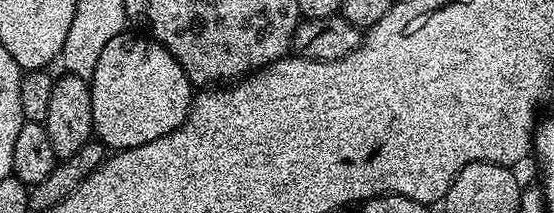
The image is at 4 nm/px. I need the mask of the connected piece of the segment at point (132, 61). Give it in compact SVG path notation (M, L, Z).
M124 31L106 43L89 80L94 136L111 151L141 147L169 135L186 121L193 100L191 80L171 52L142 32L131 32L135 33Z

